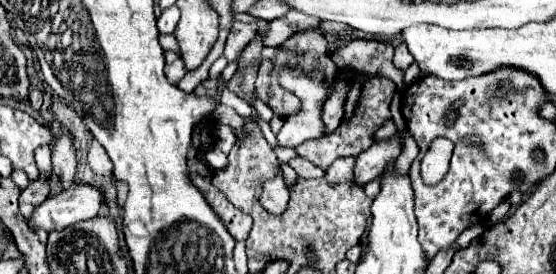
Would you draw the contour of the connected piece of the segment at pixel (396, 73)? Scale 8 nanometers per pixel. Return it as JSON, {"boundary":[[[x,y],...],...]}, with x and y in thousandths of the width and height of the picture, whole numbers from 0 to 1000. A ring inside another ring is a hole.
{"boundary":[[[631,146],[610,168],[594,208],[612,255],[637,252],[644,270],[694,281],[705,292],[719,328],[730,325],[732,314],[725,296],[727,259],[707,234],[709,172],[700,153],[667,146],[671,150]]]}

